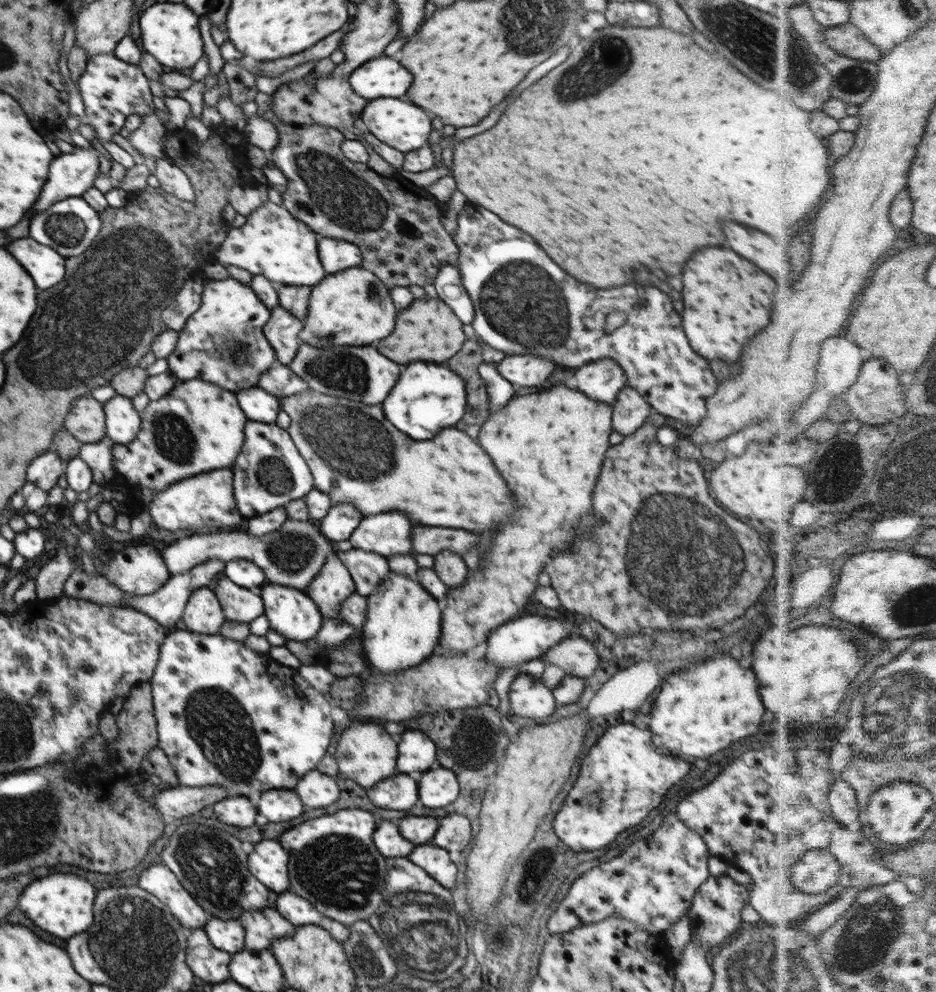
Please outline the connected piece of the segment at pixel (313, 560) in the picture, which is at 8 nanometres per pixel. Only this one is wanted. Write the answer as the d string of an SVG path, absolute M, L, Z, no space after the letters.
M290 520L267 535L254 536L248 531L218 530L208 534L194 534L178 539L161 551L165 565L171 574L188 572L197 564L211 558L222 562L246 559L255 562L266 575L267 583L276 583L305 591L304 588L314 580L331 554L337 554L337 547L322 534L318 524L312 520Z

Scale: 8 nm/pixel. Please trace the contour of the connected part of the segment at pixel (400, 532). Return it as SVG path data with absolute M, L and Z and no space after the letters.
M402 512L368 515L363 517L349 540L354 549L375 552L387 558L394 554L415 556L411 532L416 525L410 524L410 518Z

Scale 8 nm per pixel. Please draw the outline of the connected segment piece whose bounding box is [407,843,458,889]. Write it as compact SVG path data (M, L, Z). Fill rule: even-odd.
M424 843L410 856L407 856L416 866L423 868L437 883L446 889L455 886L456 864L448 856L448 851L434 844Z

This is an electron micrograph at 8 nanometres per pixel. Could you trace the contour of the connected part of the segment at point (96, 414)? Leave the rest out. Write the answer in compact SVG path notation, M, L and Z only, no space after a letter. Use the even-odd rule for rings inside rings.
M90 395L75 399L63 427L81 443L100 442L106 435L103 404Z

